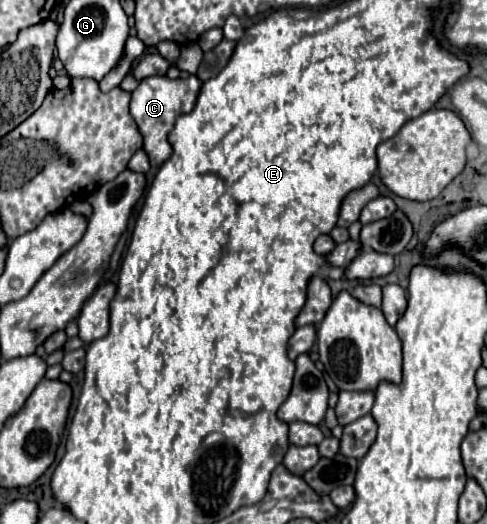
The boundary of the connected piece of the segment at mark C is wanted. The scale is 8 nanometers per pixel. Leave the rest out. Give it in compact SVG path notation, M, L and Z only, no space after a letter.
M156 75L156 77L146 77L138 83L138 87L132 91L132 101L130 101L130 113L140 129L142 135L142 149L150 157L152 167L160 167L170 155L172 147L168 143L168 133L172 131L172 125L178 115L190 113L196 105L196 97L200 93L202 81L196 75L190 75L186 79L168 79L166 75Z

